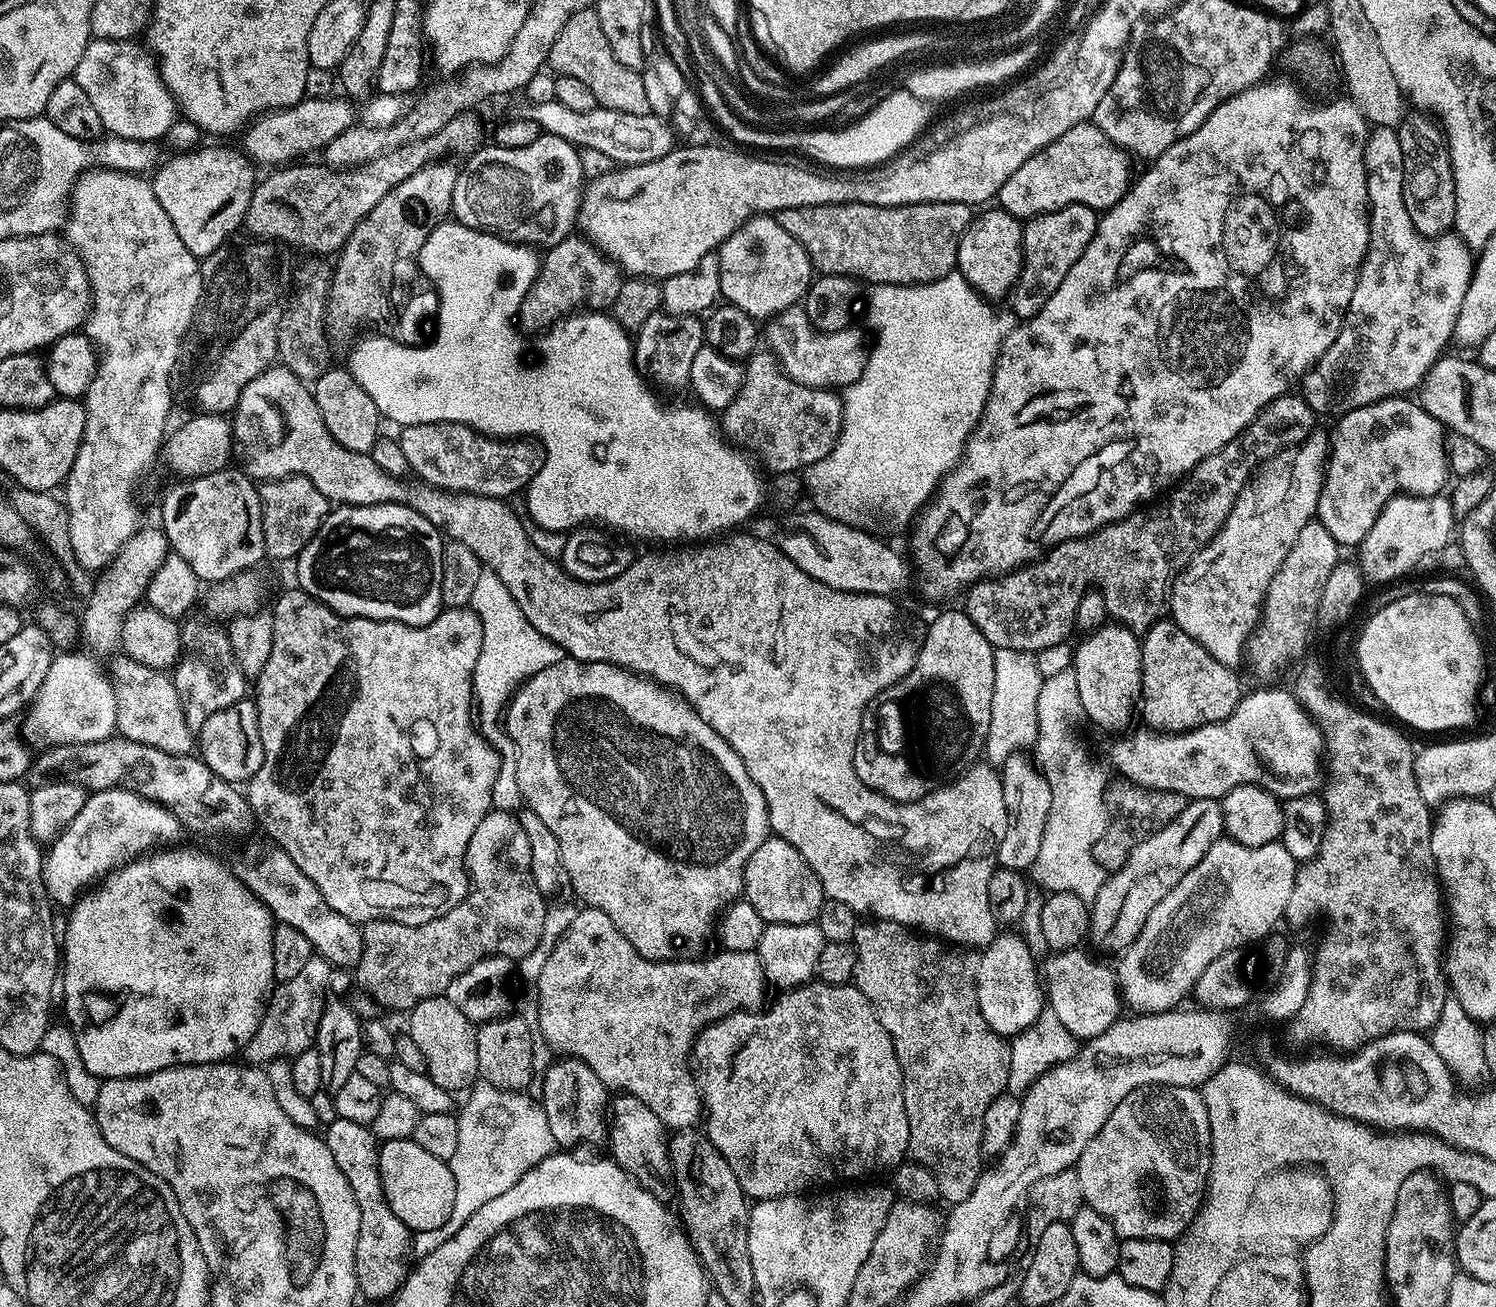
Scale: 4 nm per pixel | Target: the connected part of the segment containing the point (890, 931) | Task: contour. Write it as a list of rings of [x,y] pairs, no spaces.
[[[875,918],[865,920],[868,920],[865,924],[863,921],[857,923],[856,926],[856,939],[854,941],[856,975],[854,983],[858,990],[862,990],[862,994],[866,994],[866,998],[874,1006],[874,1010],[878,1014],[878,1022],[882,1022],[882,1026],[890,1034],[890,1038],[894,1042],[894,1050],[898,1054],[898,1062],[904,1079],[906,1118],[910,1126],[907,1155],[915,1163],[926,1166],[926,1170],[930,1170],[930,1174],[934,1174],[934,1182],[938,1182],[940,1200],[943,1203],[946,1202],[945,1205],[951,1206],[970,1198],[970,1194],[980,1177],[982,1171],[982,1157],[980,1154],[982,1150],[982,1118],[986,1118],[986,1106],[990,1106],[990,1102],[994,1102],[994,1098],[998,1098],[1008,1088],[1010,1044],[1005,1037],[999,1036],[994,1031],[990,1026],[990,1022],[986,1022],[986,1018],[982,1018],[982,1010],[978,1006],[978,990],[976,989],[976,967],[980,964],[980,957],[975,951],[964,946],[953,946],[951,943],[939,938],[929,938],[927,935],[917,934],[907,924],[899,924],[893,920],[878,920]]]

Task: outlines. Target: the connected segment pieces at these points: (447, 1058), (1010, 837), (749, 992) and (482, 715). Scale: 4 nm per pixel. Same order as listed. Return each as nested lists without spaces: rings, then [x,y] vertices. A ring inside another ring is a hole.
[[[447,995],[419,1000],[407,1016],[407,1035],[412,1036],[418,1050],[422,1050],[422,1058],[428,1067],[428,1076],[434,1082],[438,1082],[438,1086],[453,1094],[471,1089],[472,1085],[477,1083],[480,1074],[477,1025],[468,1020],[466,1014],[462,1014],[462,1010],[458,1010],[458,1006],[454,1006],[454,1002],[448,1000]]]
[[[1017,754],[1006,758],[999,769],[1002,782],[1002,794],[1006,798],[1008,811],[1008,829],[1004,841],[996,851],[996,863],[999,867],[1015,872],[1031,869],[1034,858],[1038,858],[1038,849],[1042,847],[1042,834],[1046,830],[1046,818],[1050,814],[1050,786],[1044,773],[1027,755]]]
[[[581,907],[581,912],[573,918],[568,924],[568,929],[560,936],[560,941],[553,946],[548,952],[548,957],[544,960],[544,965],[540,968],[540,977],[536,980],[536,1020],[538,1025],[538,1036],[541,1041],[545,1040],[554,1051],[560,1052],[561,1057],[580,1060],[586,1066],[590,1066],[590,1070],[594,1070],[594,1074],[598,1074],[598,1078],[602,1078],[605,1088],[616,1094],[625,1096],[633,1096],[646,1102],[646,1106],[650,1106],[650,1110],[654,1110],[654,1114],[658,1114],[658,1118],[663,1122],[665,1129],[668,1130],[692,1130],[697,1127],[696,1124],[702,1120],[702,1101],[700,1099],[700,1087],[696,1084],[696,1077],[693,1069],[690,1067],[690,1057],[692,1055],[692,1045],[696,1043],[697,1036],[708,1025],[718,1022],[727,1016],[734,1016],[745,1012],[758,1012],[765,1007],[764,988],[766,989],[766,981],[764,979],[764,971],[762,970],[762,962],[756,952],[730,952],[720,950],[717,956],[712,956],[709,960],[705,958],[689,958],[687,960],[647,960],[642,954],[638,954],[638,950],[634,950],[634,946],[630,946],[630,942],[626,942],[626,938],[614,926],[614,922],[610,922],[610,918],[606,918],[606,914],[597,908]]]
[[[487,570],[483,572],[475,586],[470,607],[482,622],[482,650],[472,676],[478,727],[498,755],[516,758],[516,747],[504,726],[508,701],[516,695],[524,681],[538,674],[538,670],[546,670],[546,666],[554,666],[554,662],[565,659],[566,653],[528,621],[518,602],[514,602],[510,590],[502,586],[502,578],[498,578],[498,574]]]

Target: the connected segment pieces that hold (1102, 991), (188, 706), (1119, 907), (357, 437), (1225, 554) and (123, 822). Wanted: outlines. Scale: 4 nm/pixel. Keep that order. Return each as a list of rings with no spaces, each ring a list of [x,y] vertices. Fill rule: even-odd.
[[[1071,948],[1065,952],[1049,955],[1046,960],[1048,964],[1048,976],[1046,972],[1046,1002],[1054,1014],[1058,1014],[1058,1020],[1070,1034],[1074,1034],[1077,1041],[1087,1042],[1095,1036],[1100,1036],[1107,1030],[1115,1020],[1121,1019],[1122,997],[1118,991],[1115,971],[1104,964],[1098,964],[1091,960],[1080,948]]]
[[[192,619],[183,621],[180,630],[182,651],[171,677],[184,707],[186,726],[190,726],[193,734],[198,734],[202,726],[206,726],[206,718],[211,718],[218,714],[218,710],[226,710],[226,706],[234,706],[234,702],[245,699],[246,677],[238,662],[234,662],[234,650],[230,646],[227,631],[219,623],[209,622],[207,619]]]
[[[1189,800],[1182,814],[1174,818],[1174,822],[1134,846],[1124,865],[1105,879],[1102,890],[1098,890],[1098,894],[1090,902],[1090,944],[1100,952],[1116,952],[1115,954],[1123,953],[1125,948],[1129,948],[1138,938],[1142,926],[1146,926],[1150,910],[1154,910],[1154,906],[1158,906],[1158,902],[1162,902],[1162,898],[1166,898],[1166,894],[1170,894],[1170,890],[1174,890],[1174,886],[1178,886],[1178,882],[1182,882],[1182,878],[1186,878],[1186,874],[1190,874],[1190,870],[1198,866],[1198,862],[1202,862],[1206,850],[1210,850],[1210,846],[1221,839],[1223,832],[1224,815],[1219,800]]]
[[[329,366],[317,377],[311,389],[322,414],[322,422],[326,422],[326,430],[330,430],[332,440],[346,446],[346,450],[371,453],[376,440],[382,435],[382,417],[378,406],[374,406],[374,398],[370,398],[366,390],[362,390],[351,371],[347,367]]]
[[[1313,430],[1300,443],[1281,448],[1257,467],[1220,533],[1172,581],[1171,619],[1222,666],[1241,667],[1248,637],[1260,620],[1266,590],[1302,526],[1315,517],[1330,451],[1329,433],[1320,431]]]
[[[121,788],[91,793],[82,810],[78,810],[78,818],[51,841],[49,848],[52,849],[49,852],[47,849],[44,856],[44,885],[49,900],[57,905],[75,904],[90,880],[97,881],[103,874],[127,864],[130,858],[145,853],[152,842],[152,828],[176,827],[176,819],[163,806],[144,800],[138,794]]]

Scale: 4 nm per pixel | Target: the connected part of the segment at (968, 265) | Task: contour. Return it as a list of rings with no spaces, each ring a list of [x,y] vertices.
[[[992,207],[984,210],[989,212],[981,216],[979,213],[962,234],[956,267],[971,288],[989,301],[996,302],[999,296],[1007,297],[1020,278],[1024,265],[1024,224],[1003,208]]]

